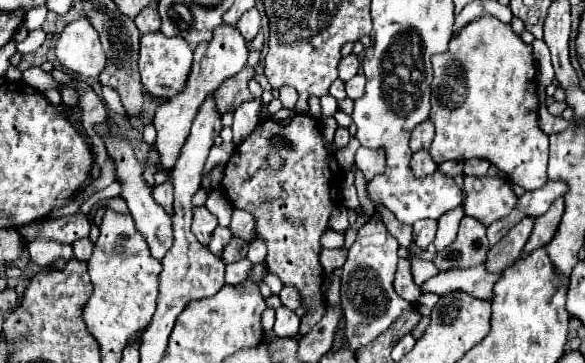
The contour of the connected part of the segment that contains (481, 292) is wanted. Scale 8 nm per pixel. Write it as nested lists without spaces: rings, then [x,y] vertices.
[[[475,265],[463,271],[441,271],[437,277],[421,285],[423,291],[447,295],[451,291],[471,291],[479,299],[493,299],[493,285],[503,273],[489,273],[487,267]]]

